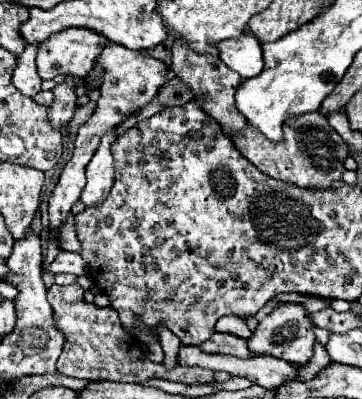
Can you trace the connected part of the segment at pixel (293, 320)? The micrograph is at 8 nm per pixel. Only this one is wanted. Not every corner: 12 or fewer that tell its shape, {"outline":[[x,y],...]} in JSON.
{"outline":[[280,304],[248,338],[254,354],[306,364],[316,342],[300,304]]}

